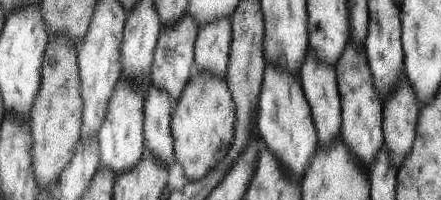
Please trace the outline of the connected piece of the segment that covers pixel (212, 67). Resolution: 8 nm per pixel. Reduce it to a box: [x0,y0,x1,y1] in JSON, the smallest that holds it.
[194,17,232,78]

